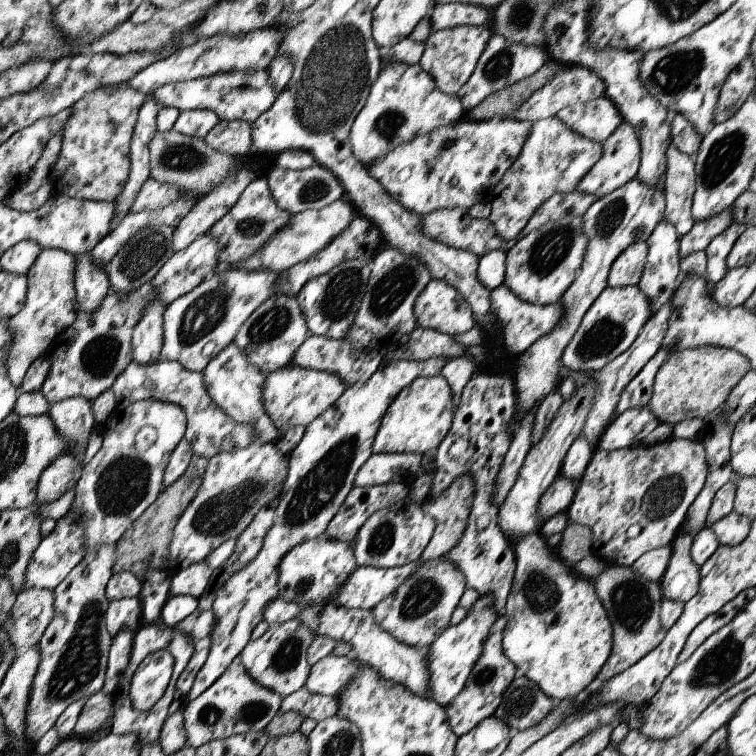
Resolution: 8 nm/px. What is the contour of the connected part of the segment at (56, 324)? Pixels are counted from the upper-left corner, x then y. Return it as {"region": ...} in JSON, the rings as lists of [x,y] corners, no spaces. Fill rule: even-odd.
{"region":[[[61,249],[47,251],[39,257],[27,276],[27,294],[23,310],[10,317],[7,324],[13,333],[13,346],[6,362],[10,381],[19,386],[28,368],[48,352],[53,339],[64,333],[80,312],[75,296],[77,256]]]}

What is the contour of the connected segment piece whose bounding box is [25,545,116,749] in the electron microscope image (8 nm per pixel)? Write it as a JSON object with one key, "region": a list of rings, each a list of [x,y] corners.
{"region":[[[115,545],[96,550],[87,550],[83,560],[75,566],[70,574],[54,589],[54,618],[45,635],[40,641],[41,658],[38,672],[34,678],[29,701],[29,712],[27,713],[27,730],[25,738],[33,746],[48,730],[57,725],[60,717],[78,700],[89,698],[91,695],[102,691],[105,687],[105,676],[108,672],[109,649],[113,644],[113,634],[108,630],[106,621],[109,609],[108,594],[105,589],[114,576],[116,564]]]}

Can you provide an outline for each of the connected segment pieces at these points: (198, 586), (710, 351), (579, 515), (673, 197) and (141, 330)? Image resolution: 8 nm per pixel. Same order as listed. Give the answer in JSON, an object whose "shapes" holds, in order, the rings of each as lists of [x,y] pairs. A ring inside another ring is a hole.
{"shapes":[[[[205,560],[186,569],[174,569],[171,571],[170,595],[189,595],[199,600],[211,582],[213,572]]],[[[710,346],[679,349],[672,352],[660,366],[647,408],[658,418],[659,423],[672,426],[694,418],[703,420],[726,403],[730,392],[750,370],[748,358],[735,349]]],[[[701,436],[693,439],[673,437],[650,447],[625,447],[611,452],[594,450],[566,514],[570,522],[590,528],[594,557],[610,565],[632,567],[642,554],[672,545],[689,507],[704,489],[707,473]],[[636,524],[640,532],[630,538],[628,530]]],[[[672,144],[667,149],[667,170],[665,173],[664,219],[677,231],[678,237],[685,236],[694,227],[691,216],[695,176],[695,155],[679,152]]],[[[158,297],[144,310],[144,314],[142,314],[141,320],[133,332],[132,360],[135,362],[144,365],[161,360],[166,308],[166,304]]]]}

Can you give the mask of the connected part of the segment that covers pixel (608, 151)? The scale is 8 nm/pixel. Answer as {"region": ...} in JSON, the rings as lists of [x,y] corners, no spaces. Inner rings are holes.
{"region":[[[622,123],[618,129],[601,144],[602,155],[600,160],[590,171],[582,178],[582,181],[574,190],[579,194],[588,194],[598,200],[600,197],[607,196],[615,189],[621,188],[631,179],[634,179],[639,172],[639,163],[641,162],[641,145],[639,137],[634,133],[633,126]]]}

